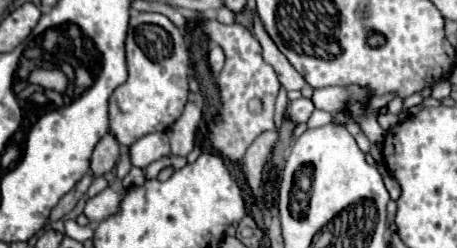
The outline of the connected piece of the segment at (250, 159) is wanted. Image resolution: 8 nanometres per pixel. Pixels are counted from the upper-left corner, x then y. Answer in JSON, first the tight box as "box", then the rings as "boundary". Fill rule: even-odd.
{"box":[244,132,278,188],"boundary":[[[262,132],[246,150],[244,156],[244,174],[246,180],[250,184],[250,188],[258,188],[262,182],[262,168],[266,164],[266,160],[272,154],[272,148],[278,140],[276,132]]]}

